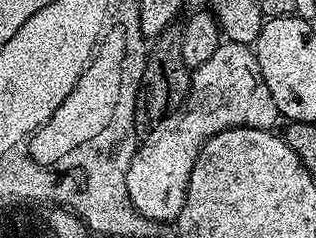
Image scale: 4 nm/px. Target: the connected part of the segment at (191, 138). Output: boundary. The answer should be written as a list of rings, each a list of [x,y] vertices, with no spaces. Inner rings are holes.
[[[224,40],[212,57],[193,70],[191,90],[182,112],[155,132],[153,139],[136,148],[127,172],[129,199],[136,211],[150,221],[174,222],[185,203],[189,175],[197,163],[197,155],[213,135],[226,129],[274,130],[275,120],[280,117],[273,95],[269,95],[269,87],[261,79],[254,48]]]

